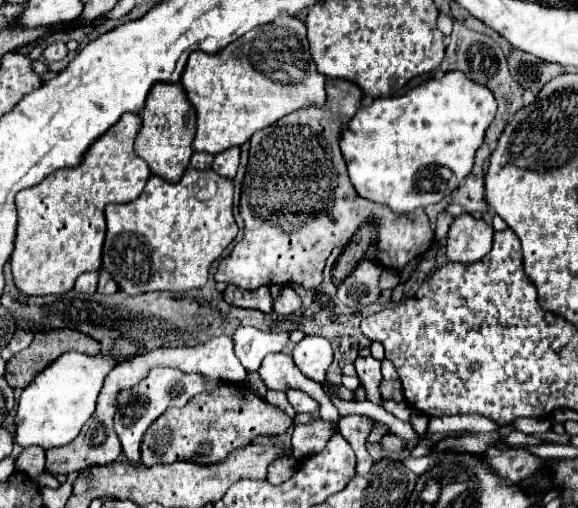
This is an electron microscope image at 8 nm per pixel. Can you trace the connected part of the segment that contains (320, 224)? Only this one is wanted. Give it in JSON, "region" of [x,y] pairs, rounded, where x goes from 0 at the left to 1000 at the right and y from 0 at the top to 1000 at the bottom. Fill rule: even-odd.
{"region":[[[564,156],[564,187],[567,195],[561,211],[536,211],[519,215],[516,222],[502,222],[502,230],[488,230],[481,246],[467,246],[467,254],[453,254],[453,262],[439,262],[439,270],[433,274],[433,313],[415,384],[422,467],[415,478],[408,478],[401,498],[381,514],[370,541],[374,553],[405,557],[422,569],[498,557],[547,569],[557,553],[557,530],[571,494],[578,486],[599,486],[609,463],[633,439],[647,439],[647,447],[654,451],[651,510],[664,530],[675,533],[696,533],[713,510],[730,506],[751,478],[751,459],[744,451],[734,411],[720,411],[702,427],[689,427],[685,419],[675,419],[675,411],[668,411],[664,404],[647,404],[644,396],[616,384],[585,289],[585,262],[623,215],[626,179],[609,159]]]}

